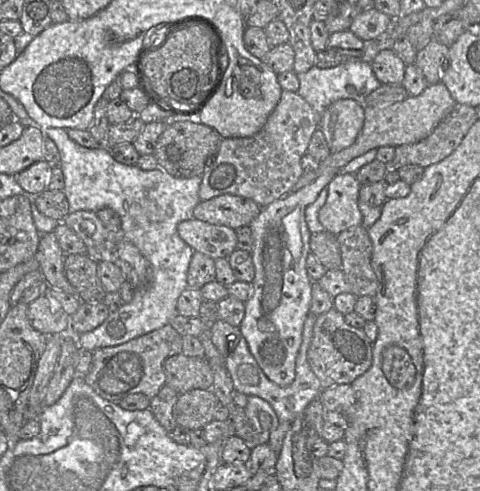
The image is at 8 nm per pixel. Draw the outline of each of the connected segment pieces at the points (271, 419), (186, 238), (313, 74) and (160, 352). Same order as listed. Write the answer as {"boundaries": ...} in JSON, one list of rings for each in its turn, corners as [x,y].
{"boundaries":[[[[248,395],[248,404],[244,408],[254,434],[251,441],[245,441],[250,449],[267,443],[271,431],[278,428],[280,422],[272,406],[264,399]]],[[[192,218],[179,223],[177,231],[181,239],[195,252],[201,252],[214,260],[228,258],[236,250],[236,231],[224,225]]],[[[367,62],[342,63],[332,68],[313,66],[307,72],[297,74],[297,77],[300,84],[297,93],[309,103],[318,116],[340,99],[352,99],[364,105],[366,97],[382,85],[375,77],[371,64]]],[[[169,323],[124,344],[95,349],[90,369],[83,378],[99,396],[116,404],[135,393],[142,393],[151,399],[165,386],[163,364],[168,357],[181,353],[182,338]]]]}

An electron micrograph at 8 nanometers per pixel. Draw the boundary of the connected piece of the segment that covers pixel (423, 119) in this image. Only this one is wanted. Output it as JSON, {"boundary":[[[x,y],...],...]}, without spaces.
{"boundary":[[[440,81],[436,84],[429,85],[418,96],[409,96],[403,101],[384,106],[366,106],[364,125],[356,141],[342,151],[331,153],[325,160],[319,162],[317,169],[304,171],[303,175],[292,187],[291,192],[298,191],[313,183],[325,173],[339,173],[351,160],[372,149],[378,149],[382,146],[398,147],[417,143],[427,138],[437,125],[451,112],[455,104],[456,101],[452,98],[449,90]]]}

